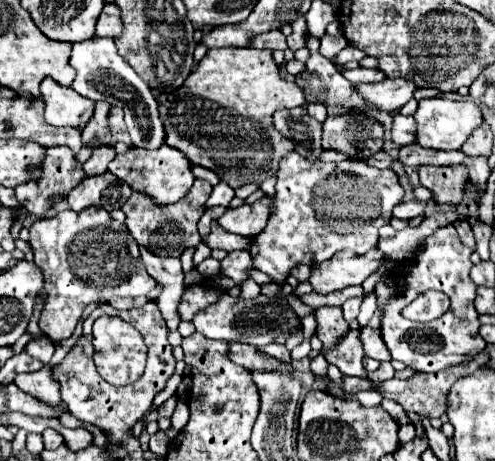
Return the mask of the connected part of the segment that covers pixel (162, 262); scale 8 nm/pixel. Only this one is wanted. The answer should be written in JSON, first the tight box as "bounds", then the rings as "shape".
{"bounds":[141,249,187,331],"shape":[[[141,249],[141,259],[143,259],[147,271],[157,281],[157,285],[163,287],[163,291],[157,299],[157,307],[159,307],[163,319],[167,321],[167,327],[171,331],[177,331],[177,327],[181,323],[177,305],[187,287],[185,275],[181,269],[181,261],[173,259],[173,257],[153,257],[153,253],[145,253],[145,249]]]}

